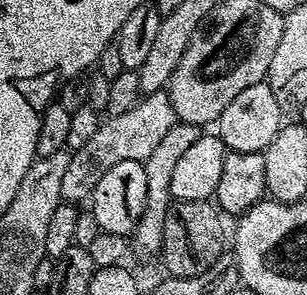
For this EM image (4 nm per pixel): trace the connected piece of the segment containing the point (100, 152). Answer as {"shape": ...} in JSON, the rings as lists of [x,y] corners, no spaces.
{"shape":[[[165,90],[142,95],[137,104],[127,110],[127,114],[102,119],[99,130],[95,130],[94,136],[87,141],[87,146],[76,149],[69,157],[67,170],[63,174],[62,201],[88,201],[95,190],[95,182],[99,182],[99,178],[103,178],[103,174],[107,174],[115,162],[144,162],[175,123],[178,123],[178,118],[172,110],[169,93]]]}

